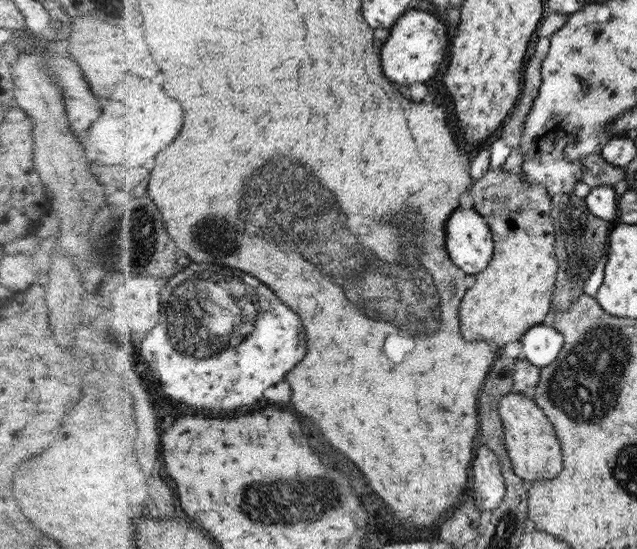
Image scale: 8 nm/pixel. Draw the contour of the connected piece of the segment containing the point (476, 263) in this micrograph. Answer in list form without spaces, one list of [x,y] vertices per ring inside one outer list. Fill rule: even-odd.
[[[474,208],[453,211],[447,221],[447,250],[453,264],[470,277],[487,269],[496,248],[484,216]]]

